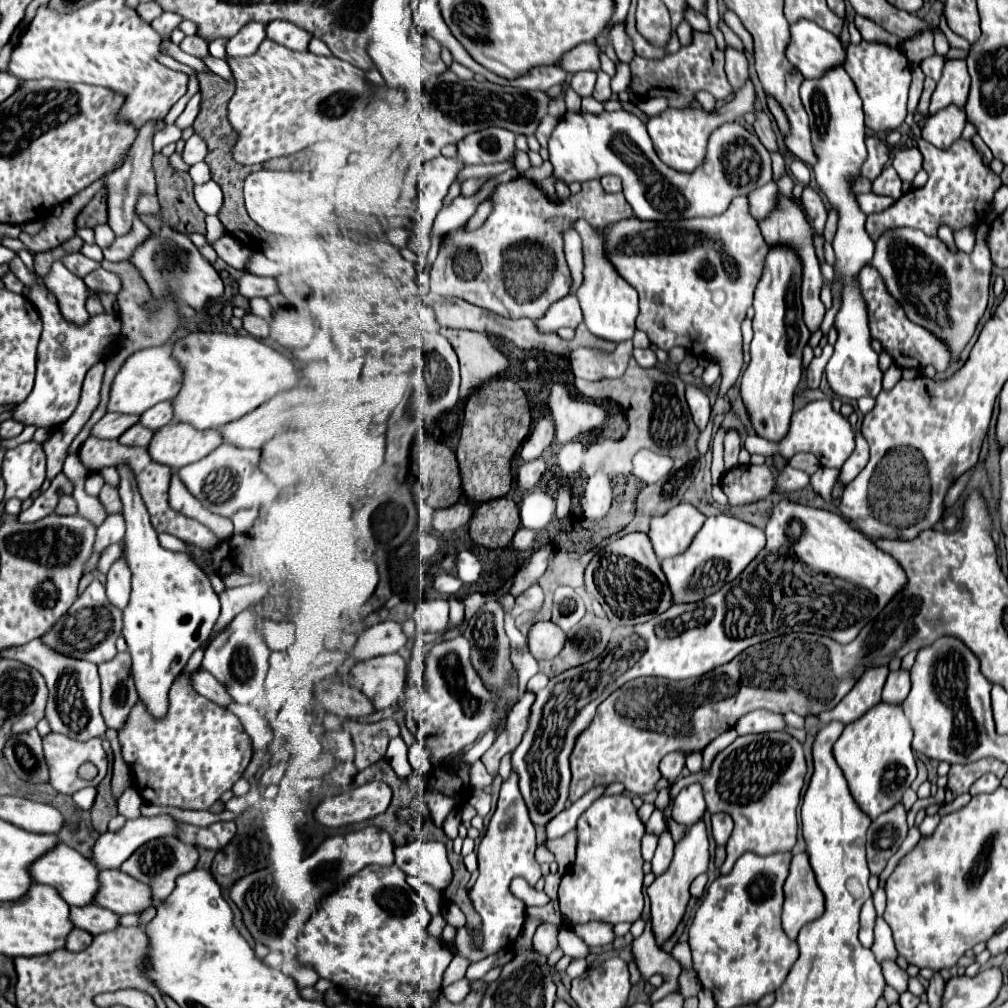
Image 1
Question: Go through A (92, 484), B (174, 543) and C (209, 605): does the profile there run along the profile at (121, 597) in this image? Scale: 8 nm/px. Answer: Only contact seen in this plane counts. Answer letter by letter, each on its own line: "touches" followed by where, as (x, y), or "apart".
A: apart
B: apart
C: touches (129, 581)

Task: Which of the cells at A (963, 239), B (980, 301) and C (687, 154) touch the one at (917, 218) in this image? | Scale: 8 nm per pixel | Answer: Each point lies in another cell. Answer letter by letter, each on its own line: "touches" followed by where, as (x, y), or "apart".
A: touches (965, 226)
B: touches (905, 226)
C: apart

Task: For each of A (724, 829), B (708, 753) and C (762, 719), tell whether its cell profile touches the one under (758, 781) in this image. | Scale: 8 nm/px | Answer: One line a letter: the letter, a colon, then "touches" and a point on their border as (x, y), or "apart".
A: touches (732, 820)
B: touches (721, 751)
C: touches (774, 730)

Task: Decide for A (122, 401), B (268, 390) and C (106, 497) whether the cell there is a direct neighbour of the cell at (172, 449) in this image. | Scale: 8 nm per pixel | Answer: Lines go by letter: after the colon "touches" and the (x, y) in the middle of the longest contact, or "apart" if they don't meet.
A: apart
B: touches (193, 425)
C: apart

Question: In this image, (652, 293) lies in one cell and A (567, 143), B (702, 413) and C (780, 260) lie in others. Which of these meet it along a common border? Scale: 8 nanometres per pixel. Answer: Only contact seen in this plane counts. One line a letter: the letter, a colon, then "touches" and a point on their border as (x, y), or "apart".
A: touches (703, 216)
B: touches (709, 416)
C: touches (759, 276)

